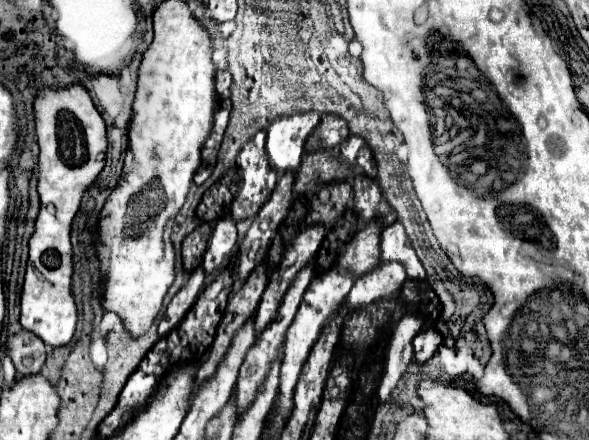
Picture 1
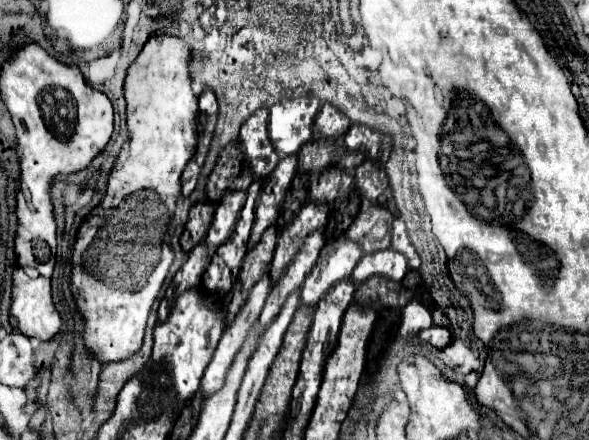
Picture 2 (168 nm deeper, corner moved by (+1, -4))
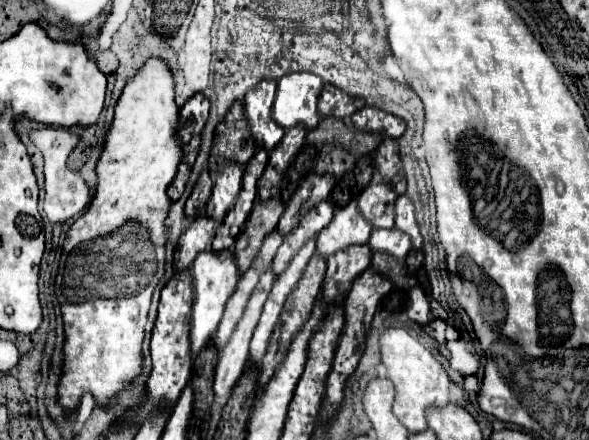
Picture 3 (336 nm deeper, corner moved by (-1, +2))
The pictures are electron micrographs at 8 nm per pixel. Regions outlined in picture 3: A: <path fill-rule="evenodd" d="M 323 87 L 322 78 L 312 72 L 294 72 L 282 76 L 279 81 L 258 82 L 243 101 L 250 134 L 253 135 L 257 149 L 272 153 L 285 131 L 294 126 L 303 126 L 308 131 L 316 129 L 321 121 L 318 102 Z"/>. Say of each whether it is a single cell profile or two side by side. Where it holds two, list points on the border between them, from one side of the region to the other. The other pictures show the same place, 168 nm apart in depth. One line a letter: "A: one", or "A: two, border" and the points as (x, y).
A: two, border (276, 81), (271, 114), (273, 120), (284, 131)

